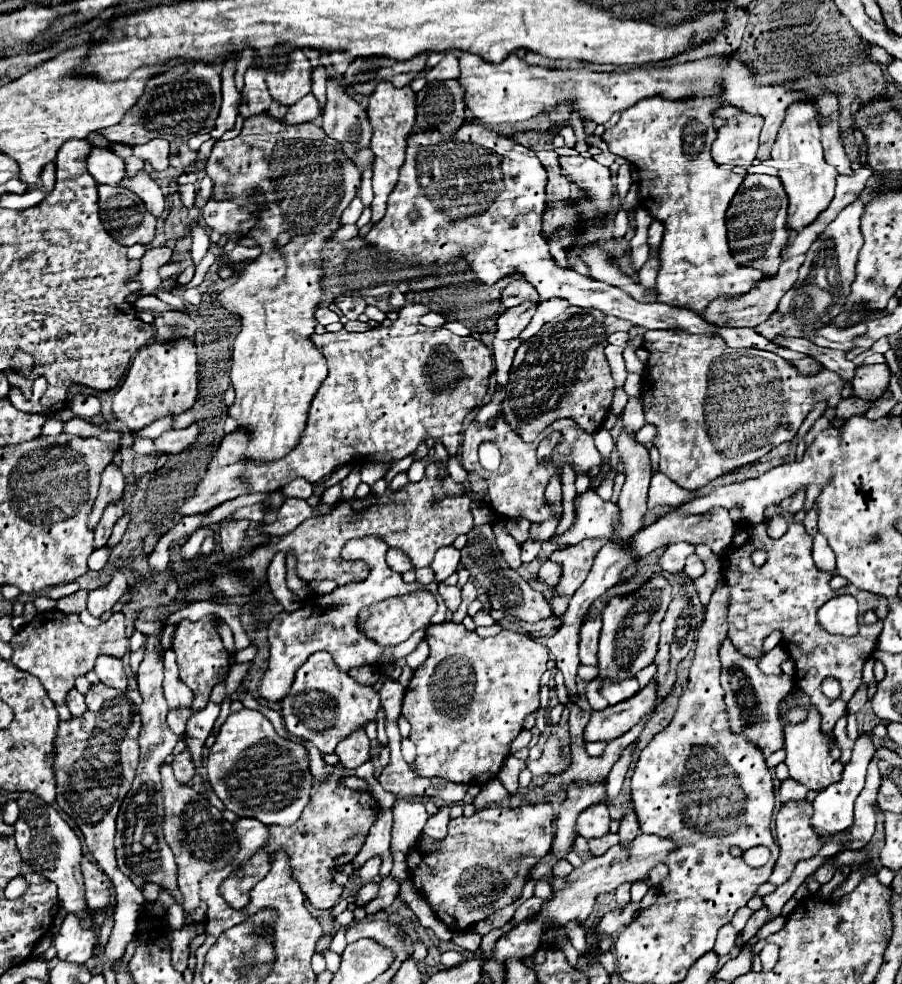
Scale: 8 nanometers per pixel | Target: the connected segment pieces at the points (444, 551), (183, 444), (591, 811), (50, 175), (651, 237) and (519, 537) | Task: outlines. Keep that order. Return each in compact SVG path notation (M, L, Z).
M452 545L438 549L436 555L434 555L434 561L432 561L432 565L430 565L430 569L434 571L436 583L442 583L442 581L448 579L452 573L456 573L458 563L460 563L460 551L458 551L458 549L454 549Z
M192 423L186 429L180 429L180 431L178 429L164 431L158 439L154 439L154 455L180 453L198 439L198 433L200 433L200 429L196 423Z
M600 803L600 805L592 805L592 807L584 809L584 813L580 813L576 831L578 831L578 835L582 835L586 839L602 837L608 833L608 823L610 823L608 807L604 803Z
M48 163L48 165L44 165L44 169L42 169L40 185L44 187L44 191L52 191L52 189L54 189L54 181L56 181L56 165L54 165L54 163Z
M654 221L650 225L650 231L648 231L648 247L650 247L650 251L658 251L662 229L664 229L664 225L660 225L660 221Z
M506 519L506 531L516 539L518 545L526 543L528 541L528 531L530 531L530 521L524 521L524 519Z

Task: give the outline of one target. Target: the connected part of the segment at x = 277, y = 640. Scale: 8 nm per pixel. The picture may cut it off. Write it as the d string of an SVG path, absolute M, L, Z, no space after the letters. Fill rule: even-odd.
M368 535L368 537L360 537L360 539L350 539L344 547L342 547L342 559L362 559L366 561L372 569L368 575L368 587L338 587L334 593L322 595L314 599L314 605L322 611L318 617L308 617L302 619L302 609L296 613L286 613L282 611L280 615L274 617L274 621L268 627L268 641L270 641L270 665L268 671L264 673L264 677L260 679L258 685L258 695L262 699L266 699L268 703L276 703L282 701L292 685L292 677L296 673L296 669L314 653L314 651L328 651L332 655L332 659L336 661L336 665L342 671L350 671L352 667L376 667L382 669L390 663L396 663L400 657L410 655L416 645L424 639L426 630L430 625L442 623L446 617L446 605L440 597L436 597L438 608L431 618L431 621L425 627L414 632L406 641L396 645L396 647L380 647L374 641L362 639L356 621L358 621L358 611L362 607L368 607L372 603L378 603L382 599L388 599L392 595L404 595L408 591L416 591L416 589L424 589L426 585L420 583L412 583L406 585L402 581L402 575L392 571L386 565L386 551L388 545L380 535Z

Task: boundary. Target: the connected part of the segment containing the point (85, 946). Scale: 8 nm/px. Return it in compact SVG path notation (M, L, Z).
M68 915L60 927L60 933L54 937L56 957L70 963L86 963L94 955L96 929L84 929L76 915Z

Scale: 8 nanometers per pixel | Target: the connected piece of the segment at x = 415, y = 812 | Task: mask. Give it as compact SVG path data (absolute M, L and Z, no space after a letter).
M398 799L393 807L393 826L390 851L408 853L408 849L416 843L416 837L424 829L428 813L420 801Z

